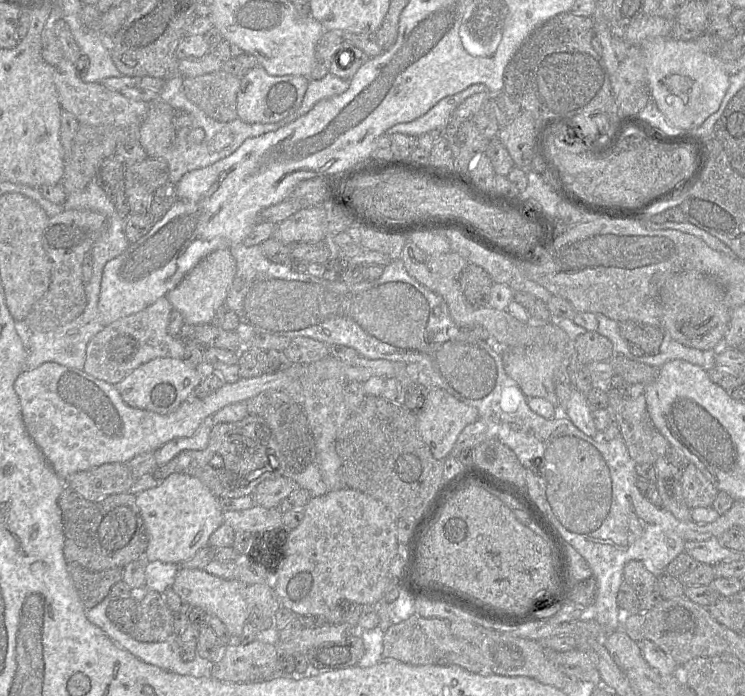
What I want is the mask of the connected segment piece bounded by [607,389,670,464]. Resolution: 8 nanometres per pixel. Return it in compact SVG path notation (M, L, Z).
M615 390L607 392L611 413L635 463L651 463L665 455L670 445L656 429L647 411L646 398L642 394L636 399L619 395Z

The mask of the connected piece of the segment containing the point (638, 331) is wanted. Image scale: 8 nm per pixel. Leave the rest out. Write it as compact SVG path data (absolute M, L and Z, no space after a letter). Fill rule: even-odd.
M626 320L619 323L620 334L635 356L653 356L659 353L665 332L638 321Z

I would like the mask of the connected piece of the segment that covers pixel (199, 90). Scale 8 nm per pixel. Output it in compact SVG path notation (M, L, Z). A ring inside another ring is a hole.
M222 70L196 77L184 77L182 89L193 104L218 122L238 118L237 94L240 78Z

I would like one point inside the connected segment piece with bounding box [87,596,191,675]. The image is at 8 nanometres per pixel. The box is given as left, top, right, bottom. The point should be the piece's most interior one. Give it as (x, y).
(165, 655)

